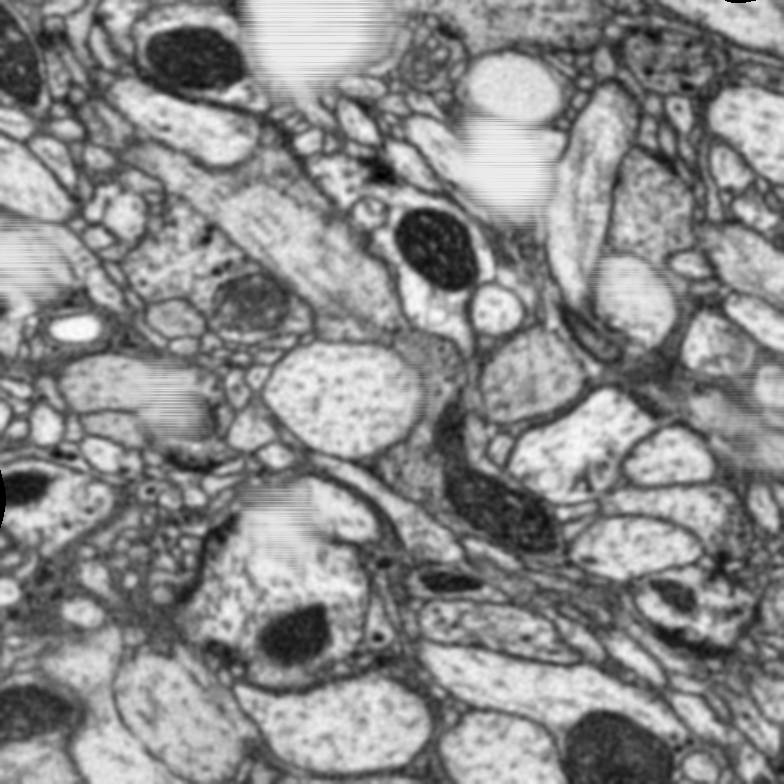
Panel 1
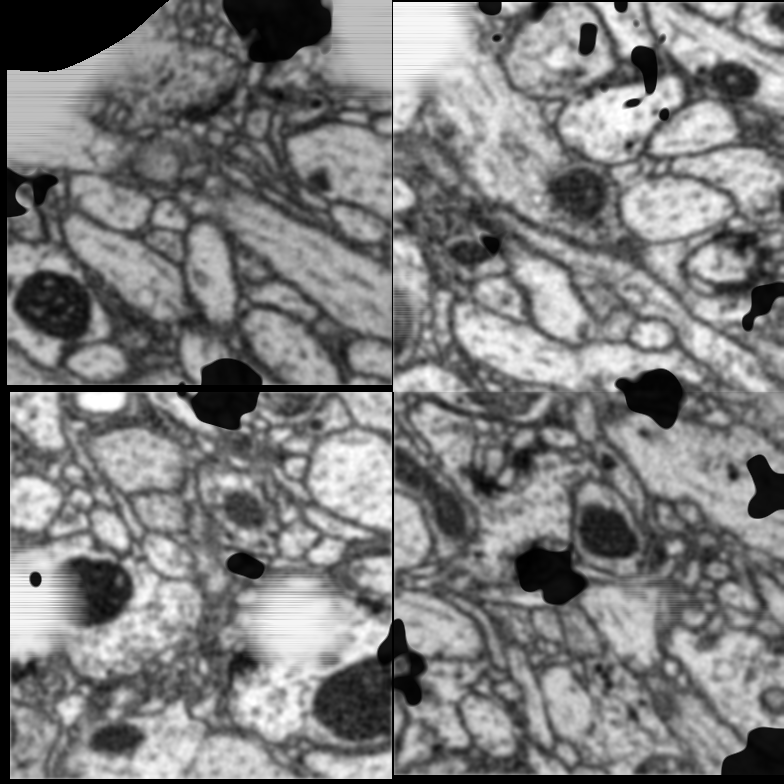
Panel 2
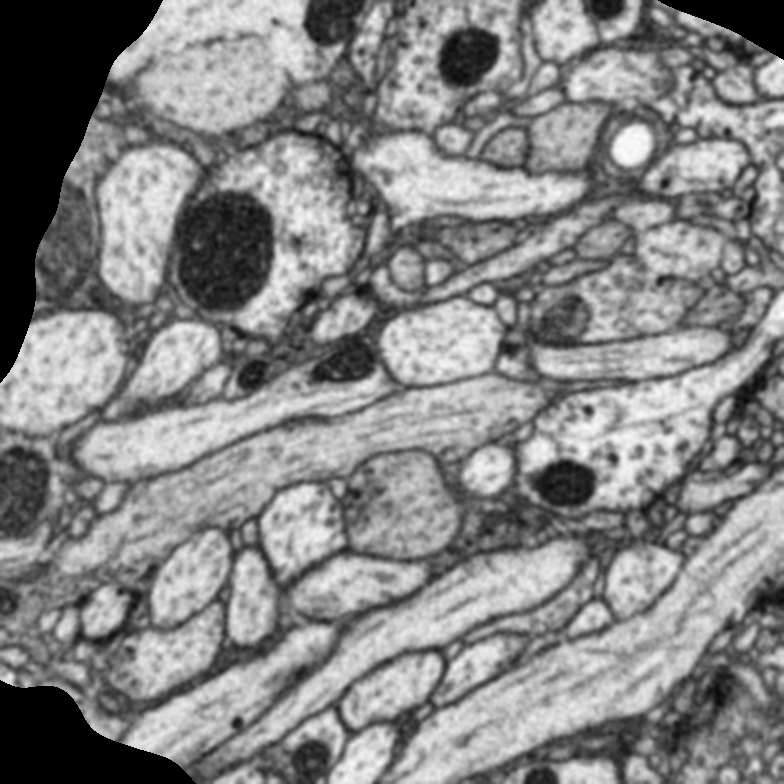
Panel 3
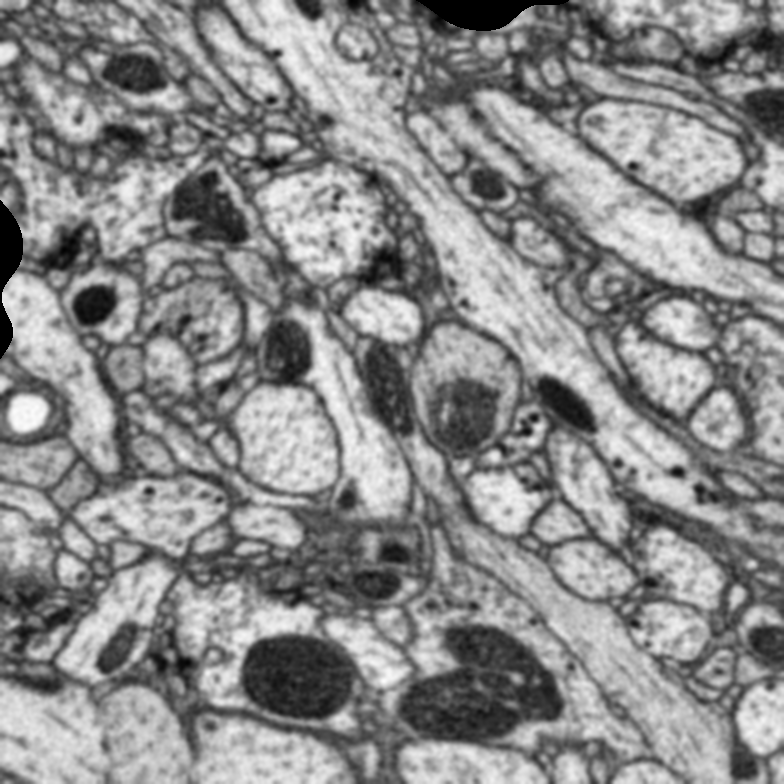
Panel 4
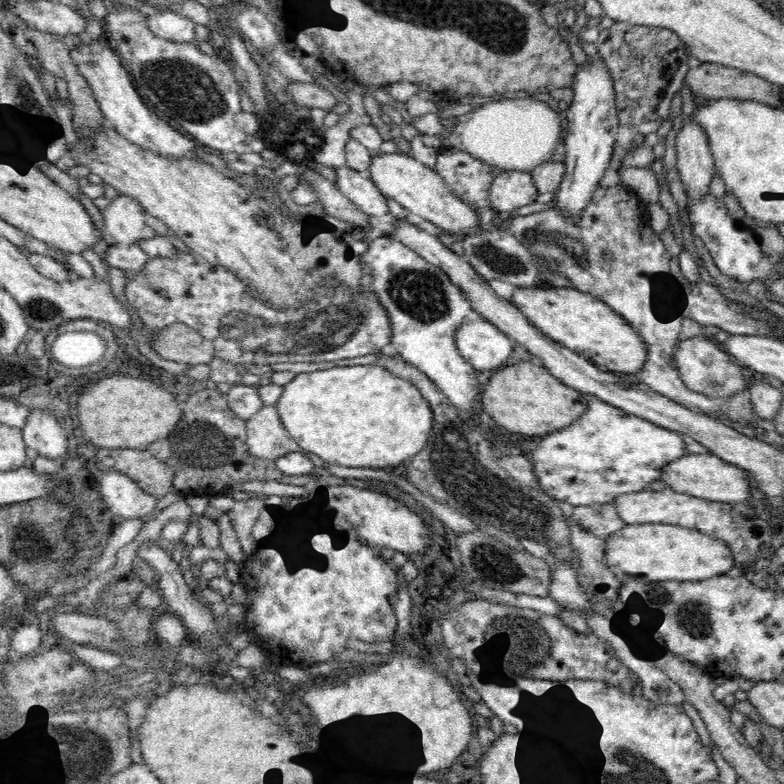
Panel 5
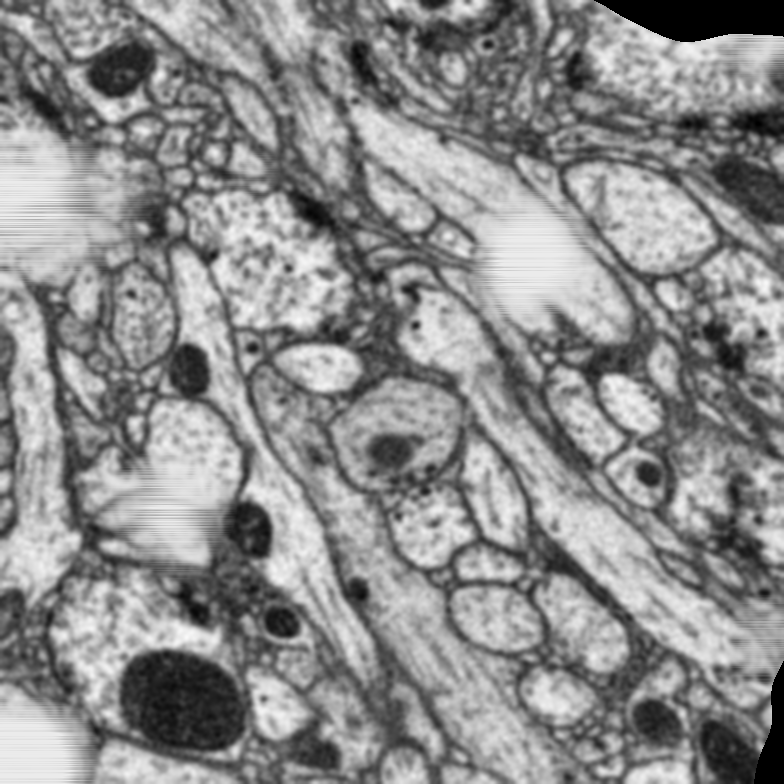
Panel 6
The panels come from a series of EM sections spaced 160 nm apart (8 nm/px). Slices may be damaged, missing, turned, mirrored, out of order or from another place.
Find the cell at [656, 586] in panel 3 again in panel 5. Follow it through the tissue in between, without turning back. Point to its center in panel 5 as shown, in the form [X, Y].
[510, 191]

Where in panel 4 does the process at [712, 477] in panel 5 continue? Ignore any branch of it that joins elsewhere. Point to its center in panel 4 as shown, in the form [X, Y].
[560, 521]

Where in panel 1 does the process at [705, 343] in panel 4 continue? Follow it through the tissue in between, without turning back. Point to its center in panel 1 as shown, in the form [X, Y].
[768, 326]

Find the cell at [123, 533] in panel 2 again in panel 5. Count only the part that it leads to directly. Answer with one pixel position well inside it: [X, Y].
[44, 432]

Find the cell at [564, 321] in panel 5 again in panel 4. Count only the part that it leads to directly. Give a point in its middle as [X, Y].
[678, 382]

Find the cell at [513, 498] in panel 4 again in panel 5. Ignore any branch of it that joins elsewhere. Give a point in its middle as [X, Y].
[612, 454]

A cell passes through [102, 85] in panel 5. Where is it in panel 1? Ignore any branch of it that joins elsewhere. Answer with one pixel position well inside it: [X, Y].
[220, 138]

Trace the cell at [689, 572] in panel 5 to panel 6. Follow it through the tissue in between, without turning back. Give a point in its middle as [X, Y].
[499, 619]

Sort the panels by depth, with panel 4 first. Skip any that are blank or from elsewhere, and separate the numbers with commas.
4, 6, 3, 2, 1, 5

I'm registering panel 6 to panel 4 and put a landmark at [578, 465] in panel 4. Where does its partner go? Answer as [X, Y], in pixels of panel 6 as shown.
[494, 503]

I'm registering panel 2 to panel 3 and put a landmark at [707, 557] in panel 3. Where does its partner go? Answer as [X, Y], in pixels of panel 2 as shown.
[48, 157]

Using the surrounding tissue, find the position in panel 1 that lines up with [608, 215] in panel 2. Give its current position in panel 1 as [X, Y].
[546, 552]

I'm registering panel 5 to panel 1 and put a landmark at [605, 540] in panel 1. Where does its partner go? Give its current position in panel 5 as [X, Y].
[616, 546]

